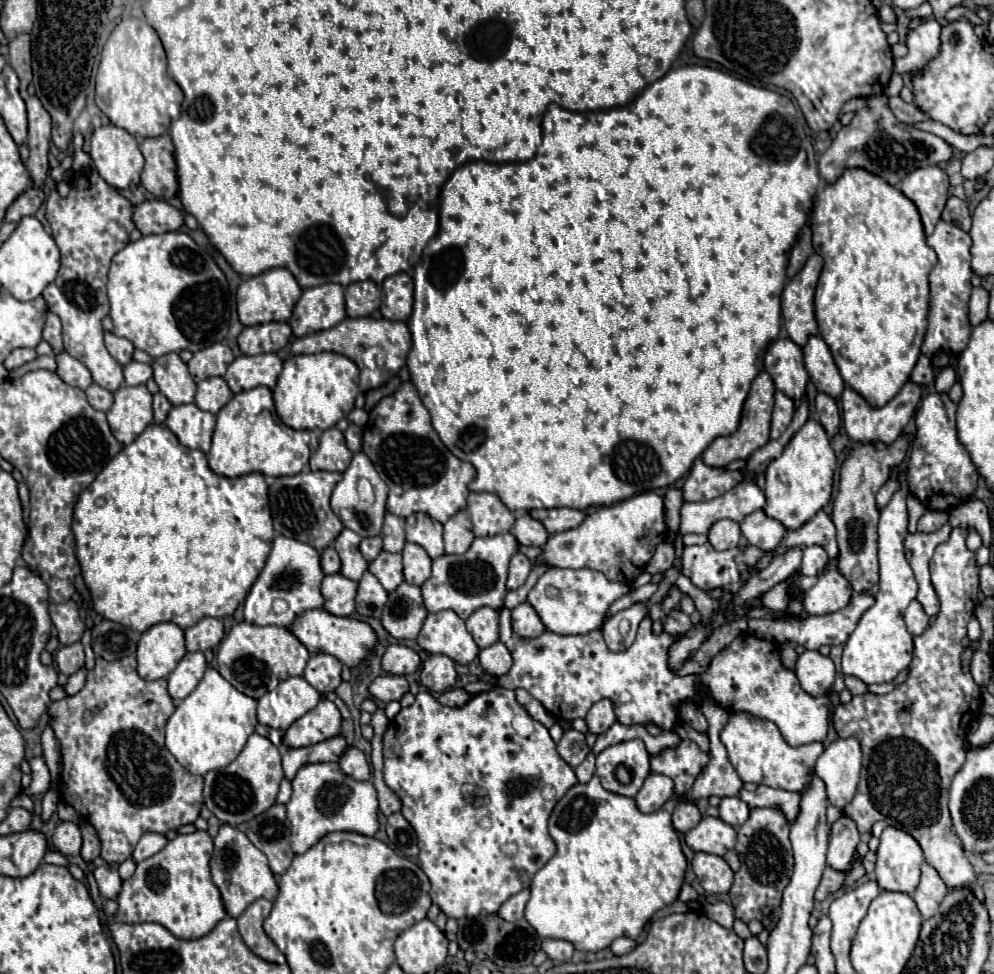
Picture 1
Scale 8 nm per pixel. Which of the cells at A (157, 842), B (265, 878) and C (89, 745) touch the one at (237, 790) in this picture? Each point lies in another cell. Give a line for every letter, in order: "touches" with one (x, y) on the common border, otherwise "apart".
A: apart
B: touches (230, 825)
C: touches (202, 790)

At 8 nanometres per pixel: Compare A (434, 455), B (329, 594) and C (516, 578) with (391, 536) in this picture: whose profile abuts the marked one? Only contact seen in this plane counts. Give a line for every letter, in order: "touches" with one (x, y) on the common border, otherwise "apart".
A: touches (396, 514)
B: apart
C: apart

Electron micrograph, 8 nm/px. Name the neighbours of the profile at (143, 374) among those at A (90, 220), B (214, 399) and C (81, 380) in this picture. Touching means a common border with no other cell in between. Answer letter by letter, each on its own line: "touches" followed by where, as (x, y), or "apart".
A: touches (122, 374)
B: apart
C: apart

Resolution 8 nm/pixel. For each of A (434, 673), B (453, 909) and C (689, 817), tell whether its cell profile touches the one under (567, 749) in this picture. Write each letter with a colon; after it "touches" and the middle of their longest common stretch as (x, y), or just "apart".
A: apart
B: touches (562, 757)
C: apart

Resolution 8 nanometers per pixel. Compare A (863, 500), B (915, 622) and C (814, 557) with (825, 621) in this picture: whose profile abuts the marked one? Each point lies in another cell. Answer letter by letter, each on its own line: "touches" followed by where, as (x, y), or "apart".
A: touches (862, 592)
B: apart
C: apart

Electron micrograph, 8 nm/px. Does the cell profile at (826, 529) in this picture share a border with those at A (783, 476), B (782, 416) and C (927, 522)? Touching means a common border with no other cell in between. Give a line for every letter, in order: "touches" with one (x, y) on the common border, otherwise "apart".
A: touches (805, 521)
B: apart
C: apart

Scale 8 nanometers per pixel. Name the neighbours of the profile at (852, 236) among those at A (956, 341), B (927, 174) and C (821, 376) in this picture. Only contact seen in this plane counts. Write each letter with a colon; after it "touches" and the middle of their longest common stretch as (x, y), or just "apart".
A: touches (929, 289)
B: touches (914, 205)
C: touches (833, 359)

